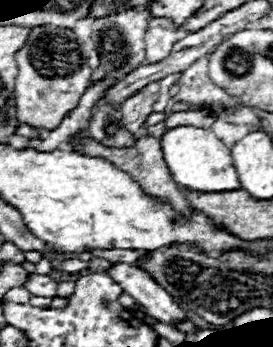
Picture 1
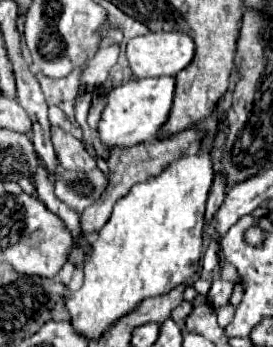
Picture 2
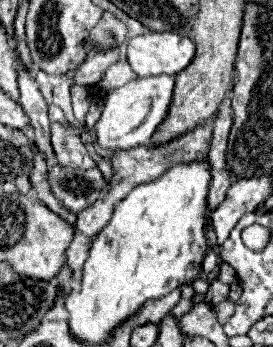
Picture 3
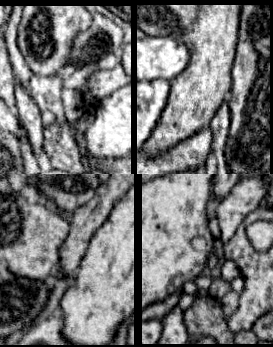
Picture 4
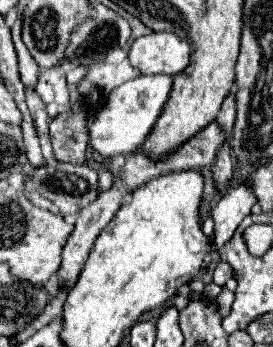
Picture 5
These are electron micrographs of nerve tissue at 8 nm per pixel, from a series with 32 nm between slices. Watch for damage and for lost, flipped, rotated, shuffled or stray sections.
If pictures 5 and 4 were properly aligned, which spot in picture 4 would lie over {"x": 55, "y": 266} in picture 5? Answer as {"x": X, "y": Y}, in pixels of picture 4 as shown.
{"x": 52, "y": 264}

